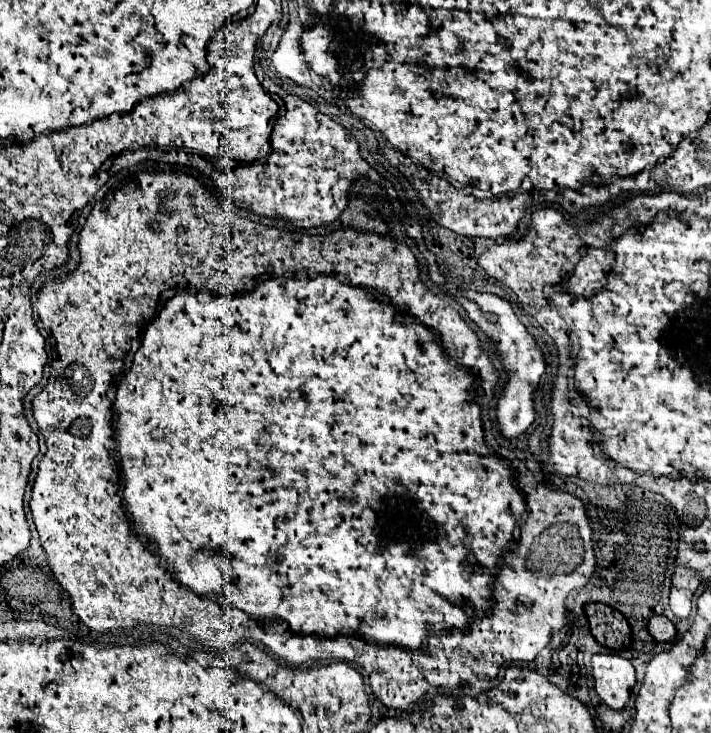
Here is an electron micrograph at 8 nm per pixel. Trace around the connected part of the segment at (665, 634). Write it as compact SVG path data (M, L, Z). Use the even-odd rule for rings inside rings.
M663 615L651 617L647 627L649 627L649 633L653 635L653 639L655 639L655 641L661 641L661 643L669 643L669 641L673 641L675 635L677 635L675 625L673 625L667 617L663 617Z

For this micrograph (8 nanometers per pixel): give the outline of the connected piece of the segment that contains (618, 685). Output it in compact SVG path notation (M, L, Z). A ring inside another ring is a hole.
M605 653L593 657L593 679L599 699L615 711L621 711L635 685L635 669L629 659Z

